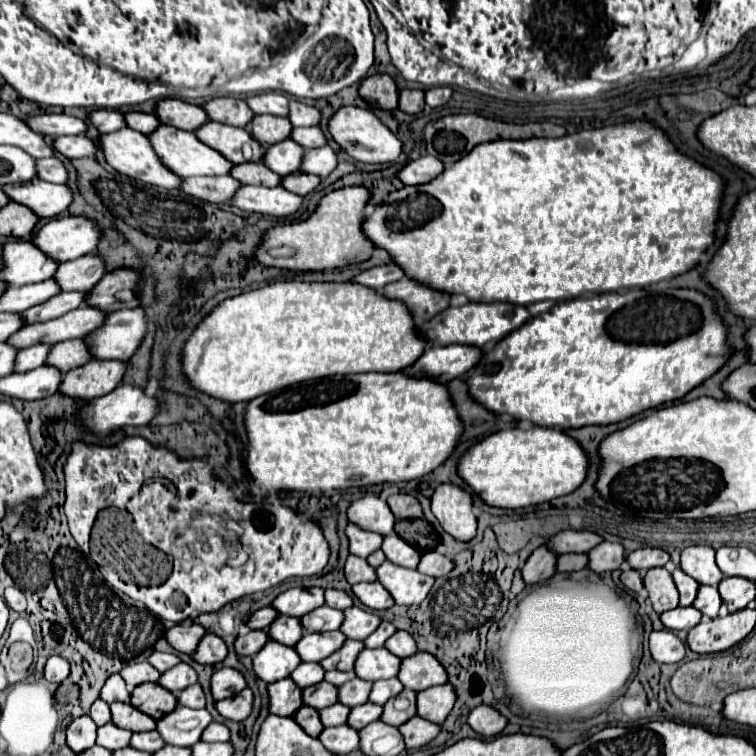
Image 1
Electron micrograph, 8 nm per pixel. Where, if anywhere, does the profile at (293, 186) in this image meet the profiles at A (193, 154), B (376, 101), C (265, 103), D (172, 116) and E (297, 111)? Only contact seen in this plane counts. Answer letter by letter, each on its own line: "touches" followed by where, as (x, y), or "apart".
A: apart
B: apart
C: apart
D: apart
E: apart

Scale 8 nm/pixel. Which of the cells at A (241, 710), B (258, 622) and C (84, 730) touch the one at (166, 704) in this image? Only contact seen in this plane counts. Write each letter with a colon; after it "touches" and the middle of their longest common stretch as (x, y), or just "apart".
A: apart
B: apart
C: apart

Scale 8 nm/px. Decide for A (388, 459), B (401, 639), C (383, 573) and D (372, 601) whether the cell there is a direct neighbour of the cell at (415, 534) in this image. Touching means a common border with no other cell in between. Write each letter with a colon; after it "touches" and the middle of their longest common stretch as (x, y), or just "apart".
A: apart
B: apart
C: apart
D: apart

